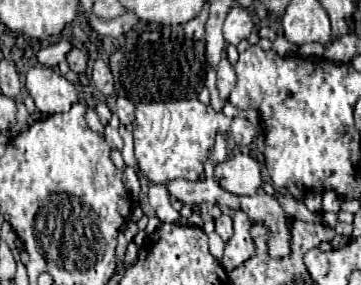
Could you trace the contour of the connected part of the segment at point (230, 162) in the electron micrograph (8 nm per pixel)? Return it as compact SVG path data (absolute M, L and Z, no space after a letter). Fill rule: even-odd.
M239 155L225 159L213 169L215 181L233 195L253 195L261 185L261 165L257 159Z

